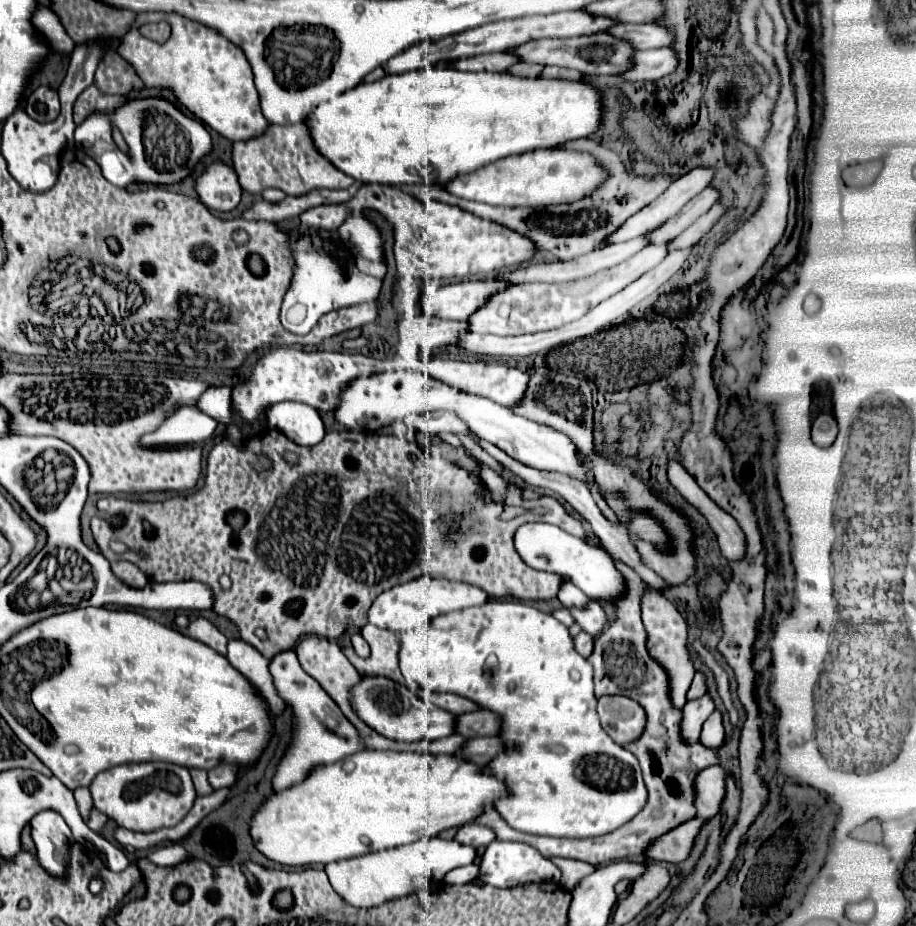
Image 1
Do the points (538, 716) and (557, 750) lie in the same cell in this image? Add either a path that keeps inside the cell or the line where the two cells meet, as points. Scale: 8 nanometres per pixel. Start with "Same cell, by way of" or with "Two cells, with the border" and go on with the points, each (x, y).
Same cell, by way of (554, 730)

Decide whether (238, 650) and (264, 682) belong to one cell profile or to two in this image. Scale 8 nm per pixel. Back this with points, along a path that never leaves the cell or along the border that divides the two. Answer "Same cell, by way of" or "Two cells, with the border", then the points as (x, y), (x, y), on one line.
Same cell, by way of (248, 650)

